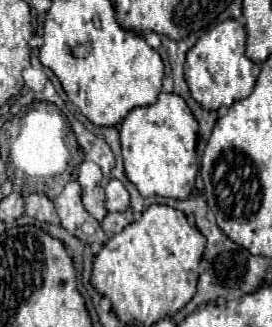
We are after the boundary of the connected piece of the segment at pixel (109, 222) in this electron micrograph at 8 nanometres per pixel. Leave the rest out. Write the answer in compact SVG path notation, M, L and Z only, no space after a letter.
M127 209L123 213L107 213L107 217L101 221L101 227L107 237L113 237L115 233L121 233L129 223L133 223L133 211Z

